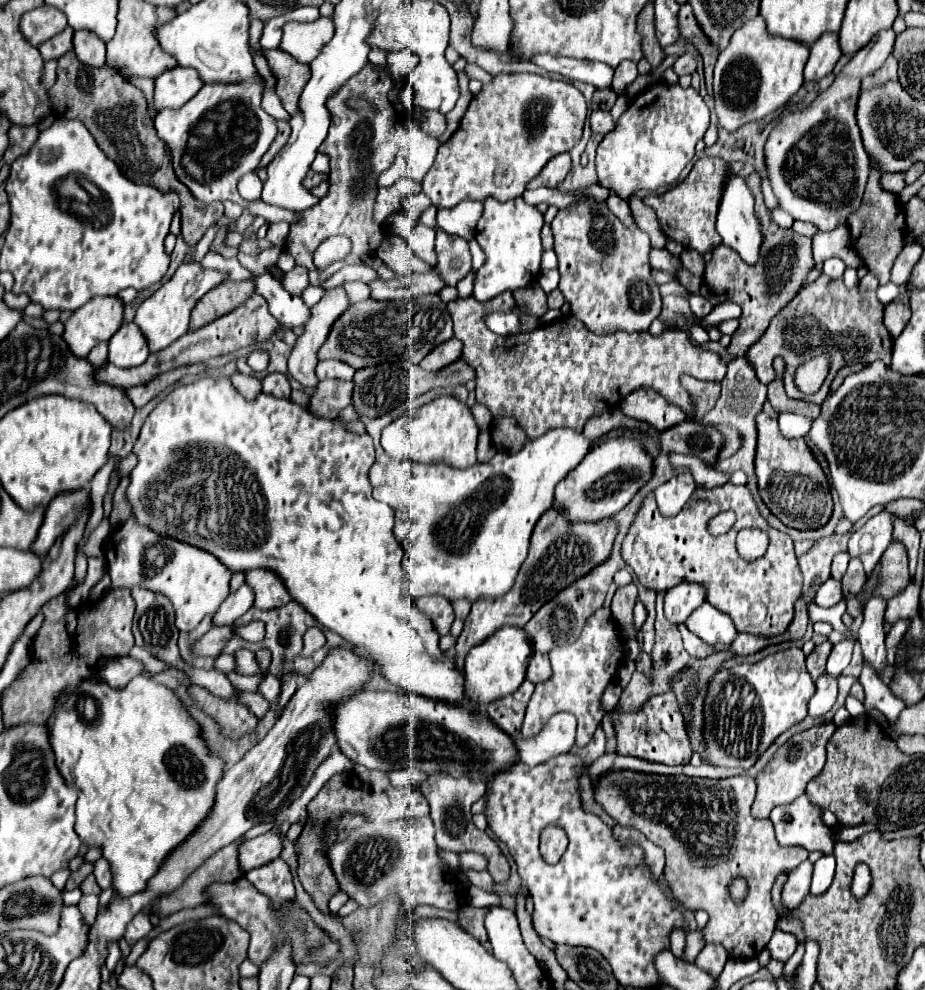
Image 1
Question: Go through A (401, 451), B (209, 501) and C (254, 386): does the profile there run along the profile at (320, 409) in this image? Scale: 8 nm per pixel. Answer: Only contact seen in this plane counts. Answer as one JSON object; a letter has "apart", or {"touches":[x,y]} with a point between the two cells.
{"A":"apart","B":{"touches":[320,415]},"C":"apart"}

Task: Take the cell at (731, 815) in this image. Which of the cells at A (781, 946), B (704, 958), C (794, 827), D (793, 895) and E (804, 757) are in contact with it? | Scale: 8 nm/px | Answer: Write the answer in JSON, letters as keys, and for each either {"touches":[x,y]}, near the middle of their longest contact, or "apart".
{"A":{"touches":[770,939]},"B":{"touches":[720,946]},"C":{"touches":[779,842]},"D":{"touches":[798,865]},"E":{"touches":[752,803]}}

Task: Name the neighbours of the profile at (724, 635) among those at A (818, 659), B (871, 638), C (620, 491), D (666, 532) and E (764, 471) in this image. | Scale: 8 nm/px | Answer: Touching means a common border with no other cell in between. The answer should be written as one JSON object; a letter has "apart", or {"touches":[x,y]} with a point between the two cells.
{"A":"apart","B":"apart","C":"apart","D":{"touches":[725,613]},"E":"apart"}

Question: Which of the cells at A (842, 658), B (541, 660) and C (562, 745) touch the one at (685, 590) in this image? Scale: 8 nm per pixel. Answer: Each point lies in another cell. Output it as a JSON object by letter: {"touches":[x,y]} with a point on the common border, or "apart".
{"A":"apart","B":"apart","C":"apart"}

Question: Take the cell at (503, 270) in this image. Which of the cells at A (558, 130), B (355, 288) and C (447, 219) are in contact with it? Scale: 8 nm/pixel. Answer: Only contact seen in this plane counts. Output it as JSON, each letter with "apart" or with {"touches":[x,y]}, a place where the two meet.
{"A":{"touches":[499,199]},"B":"apart","C":{"touches":[479,218]}}

